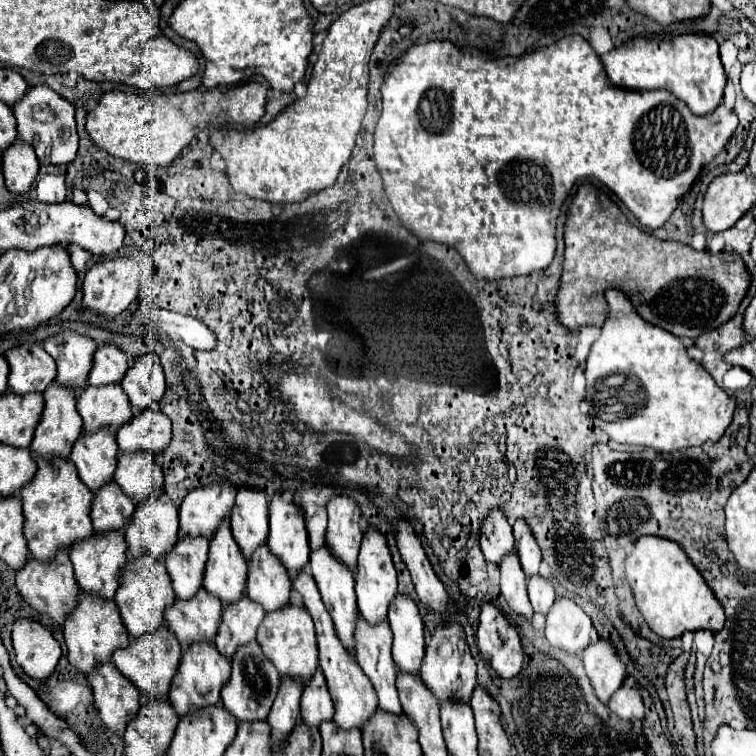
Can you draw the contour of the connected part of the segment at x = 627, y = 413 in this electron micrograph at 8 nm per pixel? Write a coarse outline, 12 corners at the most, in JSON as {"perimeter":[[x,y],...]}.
{"perimeter":[[623,291],[585,369],[593,423],[661,453],[719,441],[729,397]]}

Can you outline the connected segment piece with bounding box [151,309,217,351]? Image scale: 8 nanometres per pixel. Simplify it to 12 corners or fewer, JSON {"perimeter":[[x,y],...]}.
{"perimeter":[[157,309],[151,319],[159,331],[209,351],[215,333],[195,317]]}

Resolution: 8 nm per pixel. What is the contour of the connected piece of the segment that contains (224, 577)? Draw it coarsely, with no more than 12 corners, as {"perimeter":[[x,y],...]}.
{"perimeter":[[229,525],[209,543],[203,587],[223,605],[245,591],[247,563]]}

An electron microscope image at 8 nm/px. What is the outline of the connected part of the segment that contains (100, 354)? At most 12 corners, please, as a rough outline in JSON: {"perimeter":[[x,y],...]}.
{"perimeter":[[111,343],[99,345],[89,385],[119,383],[127,353]]}

